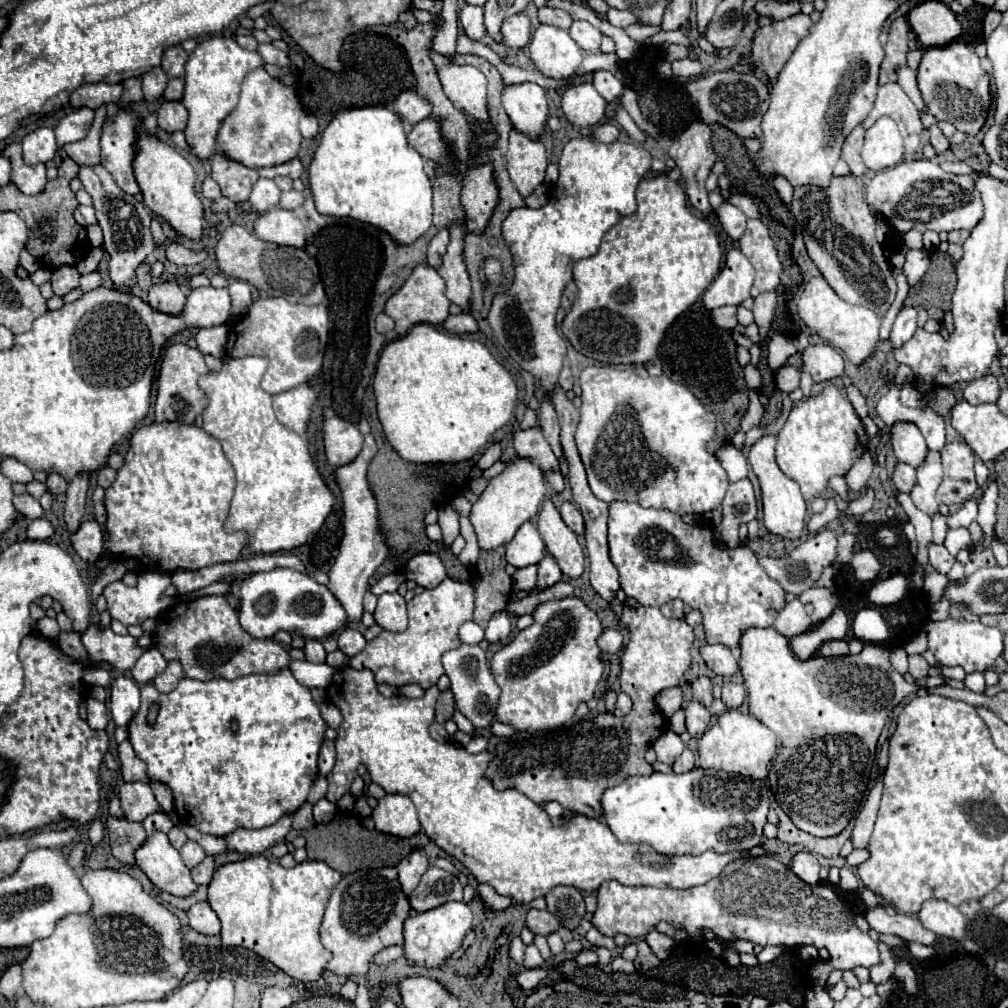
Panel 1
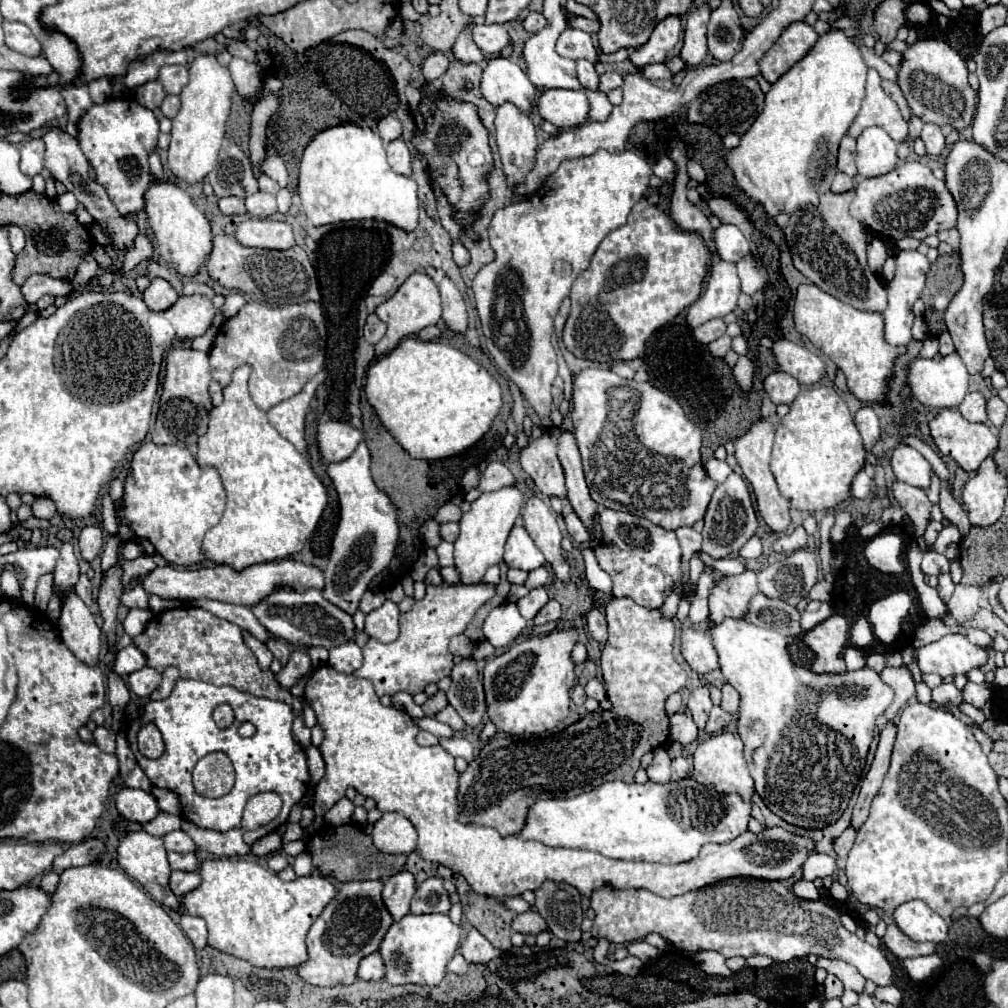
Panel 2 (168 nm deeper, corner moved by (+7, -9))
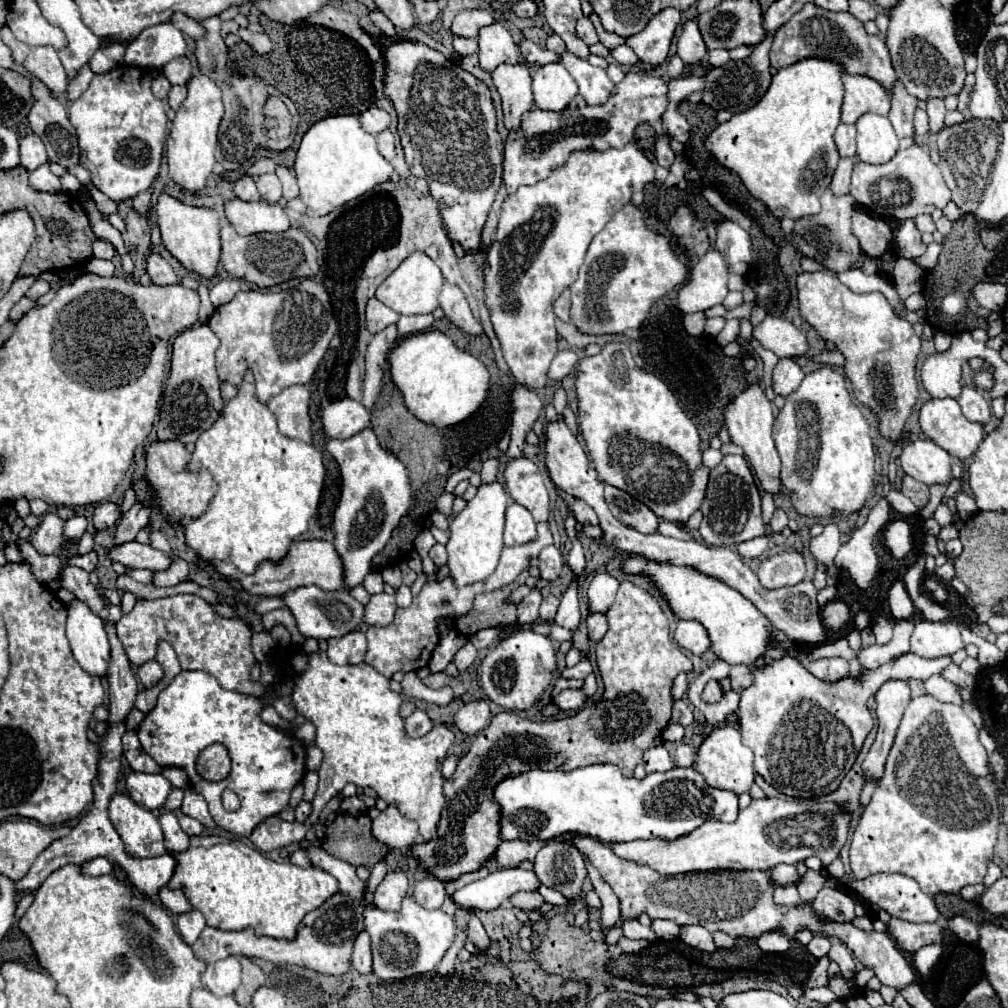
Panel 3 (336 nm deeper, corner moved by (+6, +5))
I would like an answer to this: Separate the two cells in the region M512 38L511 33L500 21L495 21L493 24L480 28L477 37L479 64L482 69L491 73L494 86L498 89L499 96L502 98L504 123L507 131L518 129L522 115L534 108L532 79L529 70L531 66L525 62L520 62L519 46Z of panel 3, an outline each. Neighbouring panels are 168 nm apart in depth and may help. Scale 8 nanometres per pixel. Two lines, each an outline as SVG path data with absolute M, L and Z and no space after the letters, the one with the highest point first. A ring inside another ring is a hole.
M500 21L480 28L477 37L480 67L492 73L500 64L520 62L519 46L512 38L511 33Z
M525 62L503 63L491 73L494 86L502 98L507 131L518 129L522 115L534 108L530 67Z

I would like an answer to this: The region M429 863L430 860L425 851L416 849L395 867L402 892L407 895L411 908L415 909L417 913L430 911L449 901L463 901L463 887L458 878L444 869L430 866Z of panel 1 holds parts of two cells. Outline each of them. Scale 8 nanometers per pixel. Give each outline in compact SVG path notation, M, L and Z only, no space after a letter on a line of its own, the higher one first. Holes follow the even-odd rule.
M416 849L396 865L398 882L407 897L411 896L412 891L420 884L421 877L430 866L429 863L425 851Z
M429 866L408 898L411 908L422 913L449 901L462 902L462 892L463 887L456 876L444 869Z

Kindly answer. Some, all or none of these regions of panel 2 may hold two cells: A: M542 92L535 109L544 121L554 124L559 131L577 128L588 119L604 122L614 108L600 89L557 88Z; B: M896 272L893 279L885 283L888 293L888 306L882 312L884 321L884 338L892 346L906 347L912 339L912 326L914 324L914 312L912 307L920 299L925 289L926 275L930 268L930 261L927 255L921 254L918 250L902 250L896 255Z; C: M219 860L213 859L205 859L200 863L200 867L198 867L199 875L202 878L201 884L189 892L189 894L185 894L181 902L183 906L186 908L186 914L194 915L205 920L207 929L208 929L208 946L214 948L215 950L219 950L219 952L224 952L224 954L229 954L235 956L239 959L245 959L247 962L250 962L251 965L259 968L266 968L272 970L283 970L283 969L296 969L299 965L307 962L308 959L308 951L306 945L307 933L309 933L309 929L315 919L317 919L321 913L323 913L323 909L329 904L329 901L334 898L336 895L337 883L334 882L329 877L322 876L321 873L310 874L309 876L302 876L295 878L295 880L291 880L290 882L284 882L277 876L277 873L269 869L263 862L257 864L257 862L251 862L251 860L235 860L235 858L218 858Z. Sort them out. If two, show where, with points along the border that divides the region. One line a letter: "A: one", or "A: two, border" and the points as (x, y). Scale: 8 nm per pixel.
A: two, border (585, 90), (584, 93), (588, 99), (588, 115), (590, 118)
B: one
C: one

